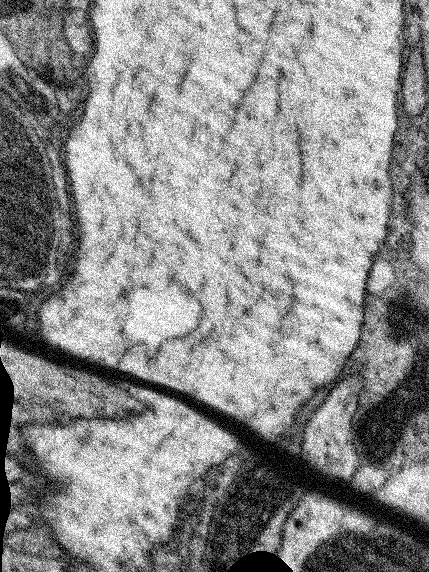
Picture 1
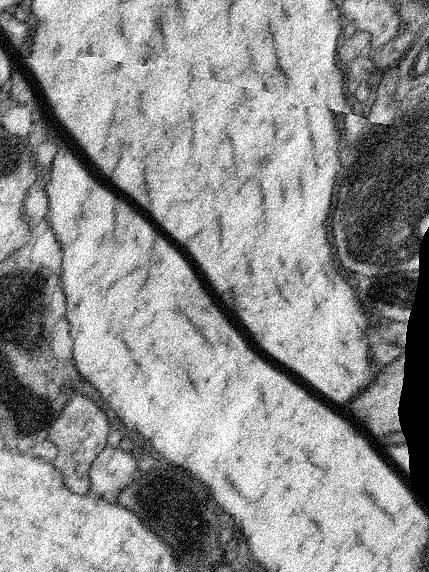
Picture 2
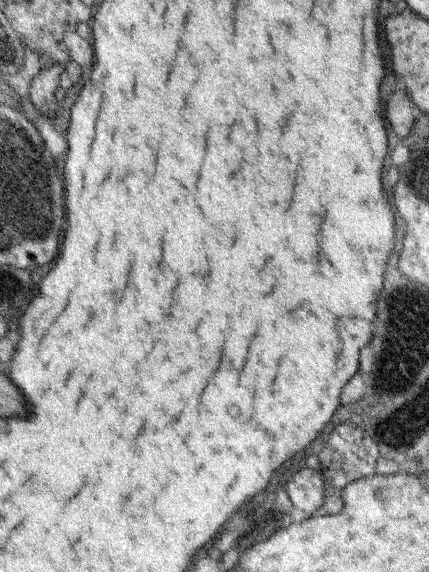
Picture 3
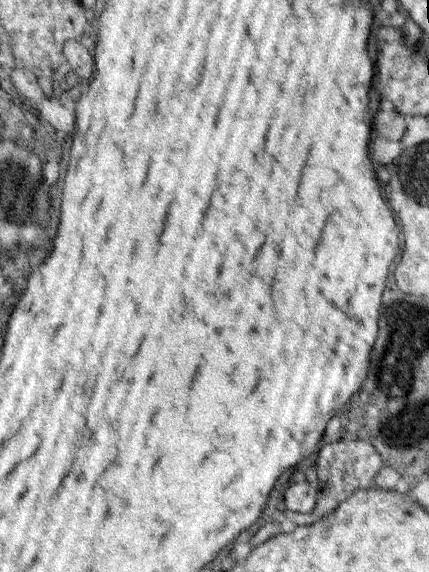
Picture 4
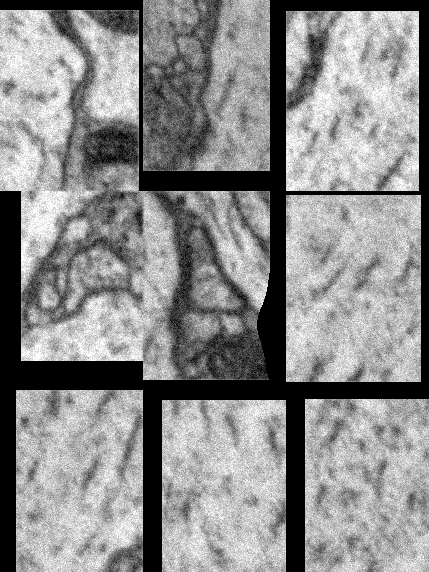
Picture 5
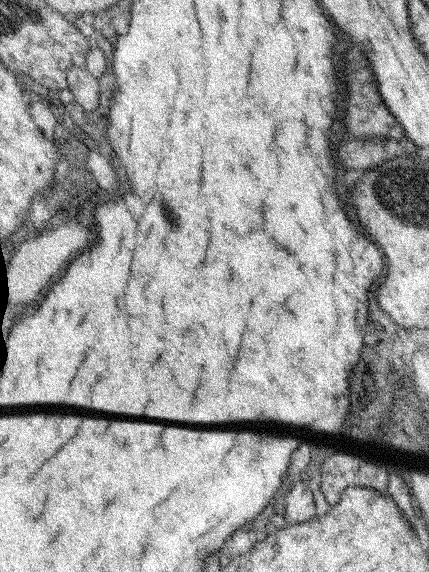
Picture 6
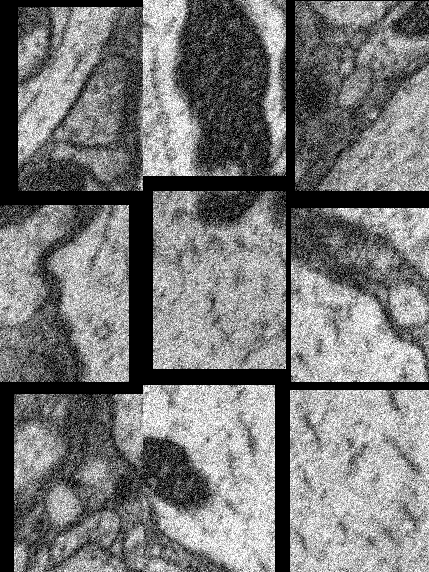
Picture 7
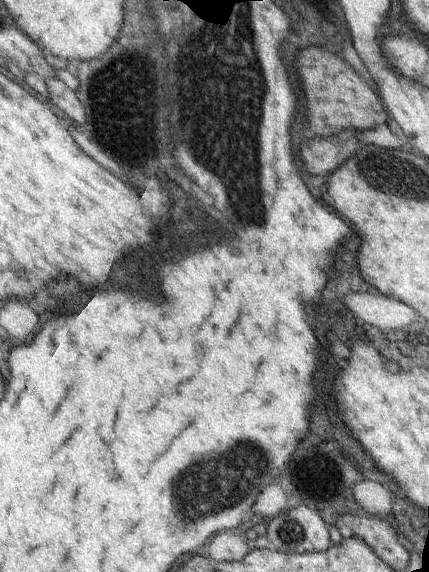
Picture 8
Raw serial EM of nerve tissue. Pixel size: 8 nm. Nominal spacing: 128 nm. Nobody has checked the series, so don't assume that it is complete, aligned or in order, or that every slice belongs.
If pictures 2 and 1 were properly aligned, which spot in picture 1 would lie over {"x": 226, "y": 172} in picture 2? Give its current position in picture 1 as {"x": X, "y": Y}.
{"x": 174, "y": 176}

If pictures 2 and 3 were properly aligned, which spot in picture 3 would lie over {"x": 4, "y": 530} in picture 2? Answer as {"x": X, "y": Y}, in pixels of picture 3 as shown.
{"x": 418, "y": 537}

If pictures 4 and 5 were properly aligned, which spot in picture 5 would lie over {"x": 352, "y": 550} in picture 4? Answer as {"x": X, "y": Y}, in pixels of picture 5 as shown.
{"x": 104, "y": 338}

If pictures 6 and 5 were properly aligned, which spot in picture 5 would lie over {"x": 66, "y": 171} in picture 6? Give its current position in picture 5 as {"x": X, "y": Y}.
{"x": 177, "y": 141}

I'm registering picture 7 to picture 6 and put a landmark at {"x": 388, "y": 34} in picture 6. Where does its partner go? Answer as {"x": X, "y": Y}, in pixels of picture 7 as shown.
{"x": 57, "y": 36}

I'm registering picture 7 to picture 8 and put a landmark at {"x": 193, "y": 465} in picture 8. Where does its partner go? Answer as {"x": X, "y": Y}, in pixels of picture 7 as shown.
{"x": 230, "y": 480}

